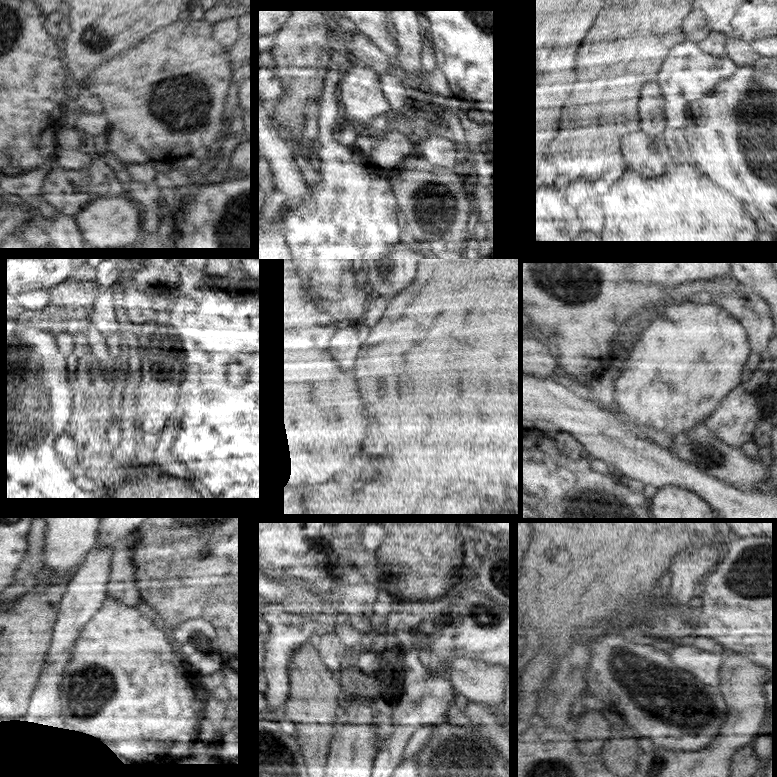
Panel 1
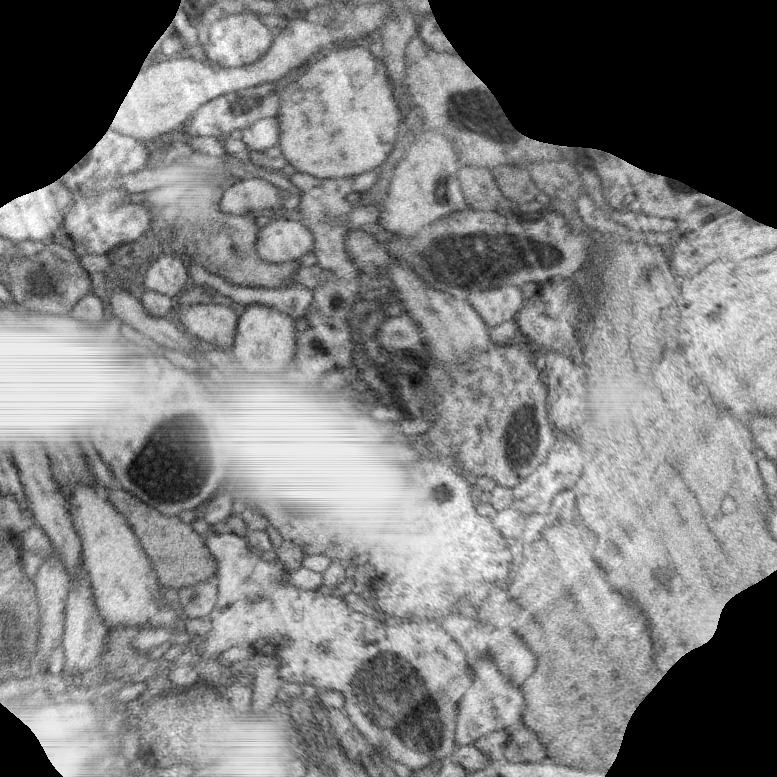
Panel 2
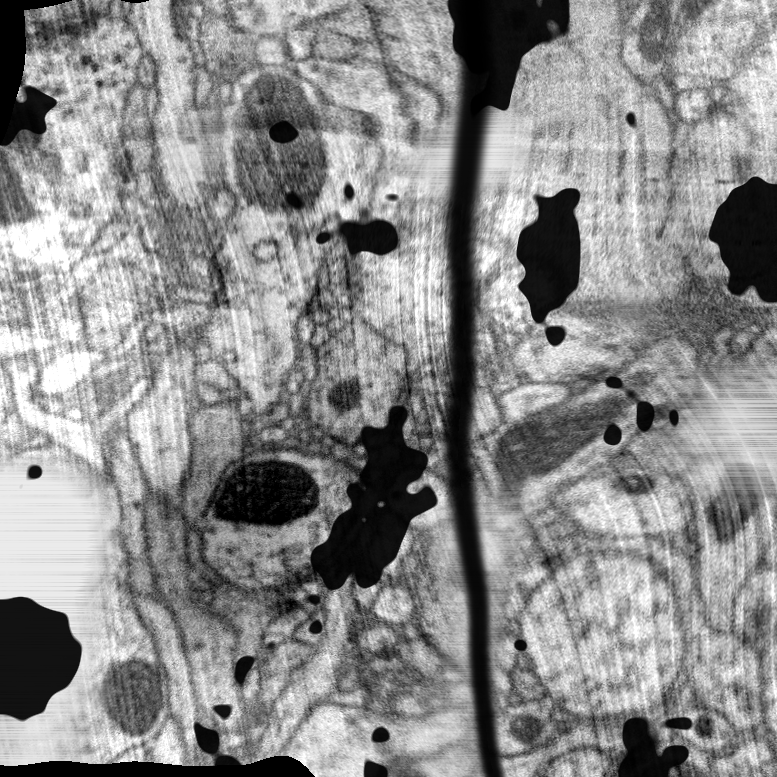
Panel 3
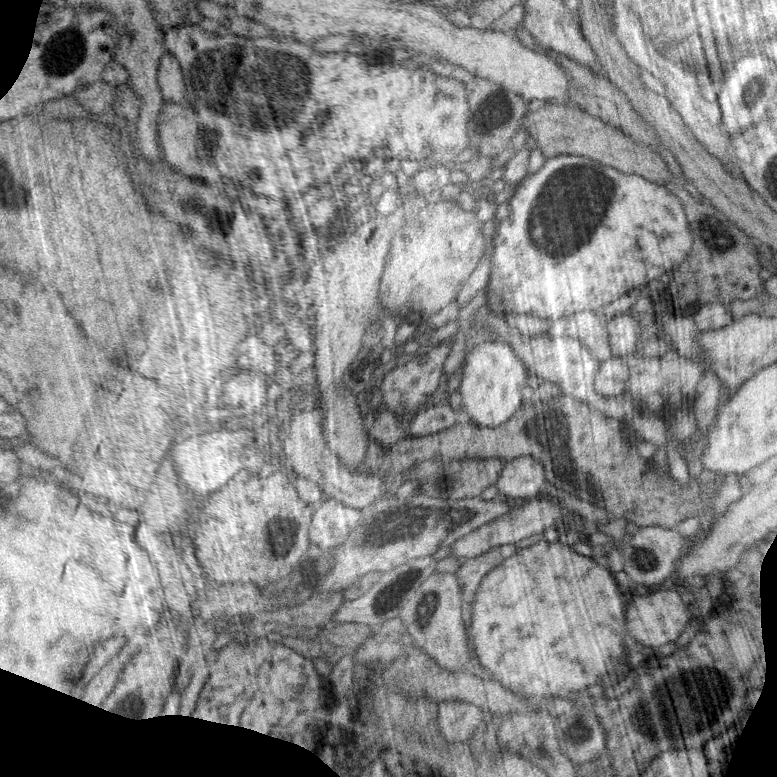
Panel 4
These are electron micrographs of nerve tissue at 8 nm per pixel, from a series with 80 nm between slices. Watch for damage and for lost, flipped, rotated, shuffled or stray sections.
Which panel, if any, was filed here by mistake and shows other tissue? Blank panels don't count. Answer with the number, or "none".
none

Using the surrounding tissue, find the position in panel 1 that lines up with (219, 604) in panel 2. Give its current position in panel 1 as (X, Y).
(321, 627)

